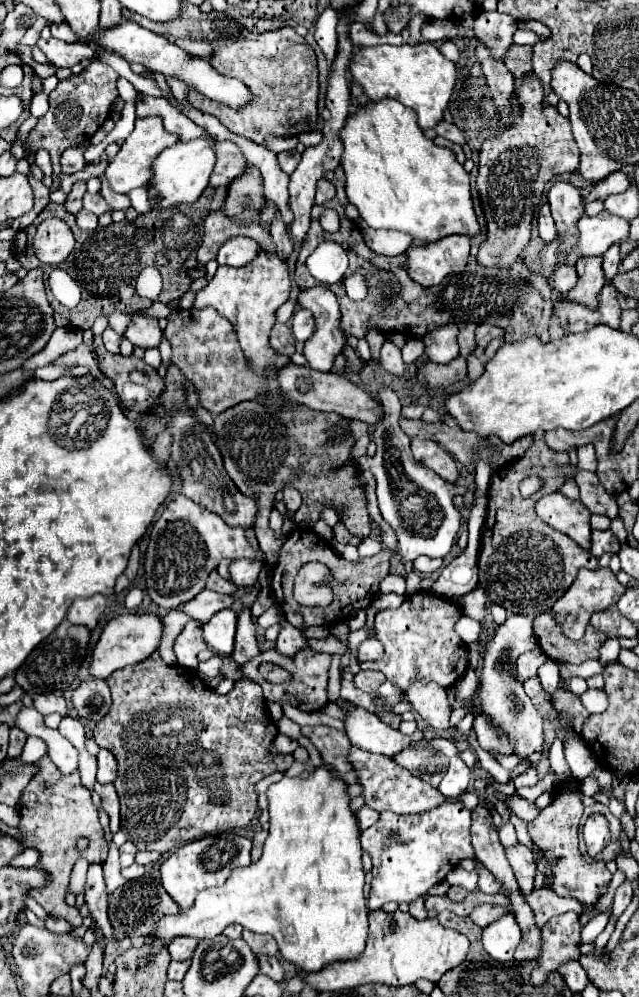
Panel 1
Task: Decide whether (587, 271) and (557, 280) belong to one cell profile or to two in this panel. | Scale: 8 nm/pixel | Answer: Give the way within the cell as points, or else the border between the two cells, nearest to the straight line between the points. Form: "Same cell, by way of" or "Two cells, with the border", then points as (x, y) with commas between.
Two cells, with the border (565, 294), (567, 294), (567, 292), (570, 292), (577, 285), (578, 272), (575, 265)

